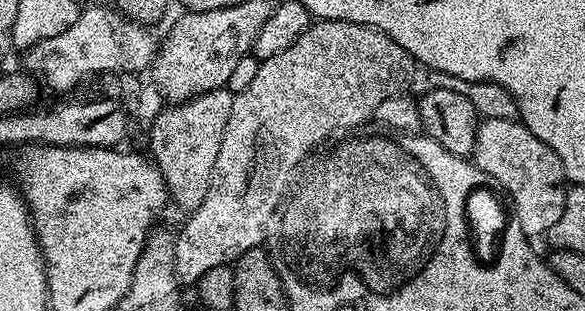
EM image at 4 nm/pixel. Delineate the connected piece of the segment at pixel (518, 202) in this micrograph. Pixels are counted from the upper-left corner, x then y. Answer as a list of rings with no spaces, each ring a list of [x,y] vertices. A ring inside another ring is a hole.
[[[483,119],[475,136],[473,163],[485,175],[493,175],[509,198],[513,215],[521,223],[521,231],[529,239],[550,234],[553,223],[565,211],[569,182],[561,159],[537,135],[530,133],[516,119]]]

